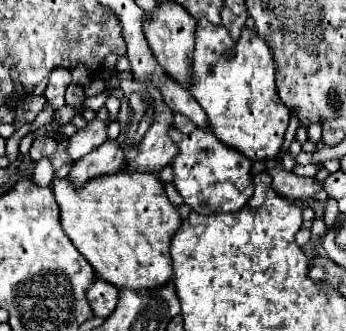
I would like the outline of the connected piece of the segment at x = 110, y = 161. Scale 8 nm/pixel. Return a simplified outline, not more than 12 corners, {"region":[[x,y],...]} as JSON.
{"region":[[107,139],[81,157],[69,173],[75,185],[117,173],[123,151]]}

